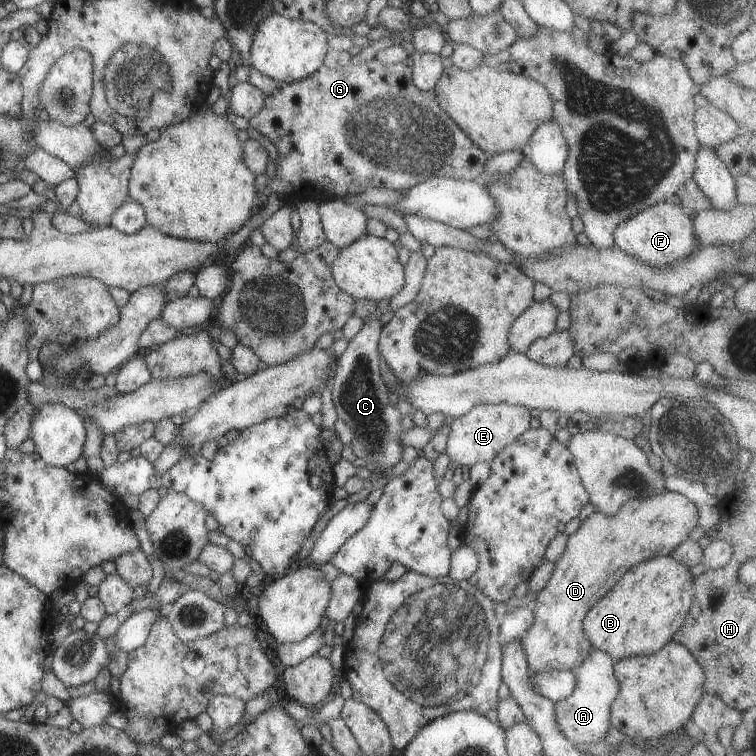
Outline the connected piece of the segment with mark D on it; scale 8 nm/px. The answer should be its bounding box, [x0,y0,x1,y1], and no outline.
[520,491,697,671]

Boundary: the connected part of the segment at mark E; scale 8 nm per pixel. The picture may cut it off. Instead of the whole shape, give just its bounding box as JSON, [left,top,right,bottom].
[446,403,529,466]

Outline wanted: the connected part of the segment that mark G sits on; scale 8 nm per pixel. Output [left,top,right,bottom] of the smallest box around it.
[248,58,491,204]

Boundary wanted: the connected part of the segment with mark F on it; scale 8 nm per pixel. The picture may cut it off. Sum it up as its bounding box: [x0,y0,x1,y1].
[612,200,700,268]

